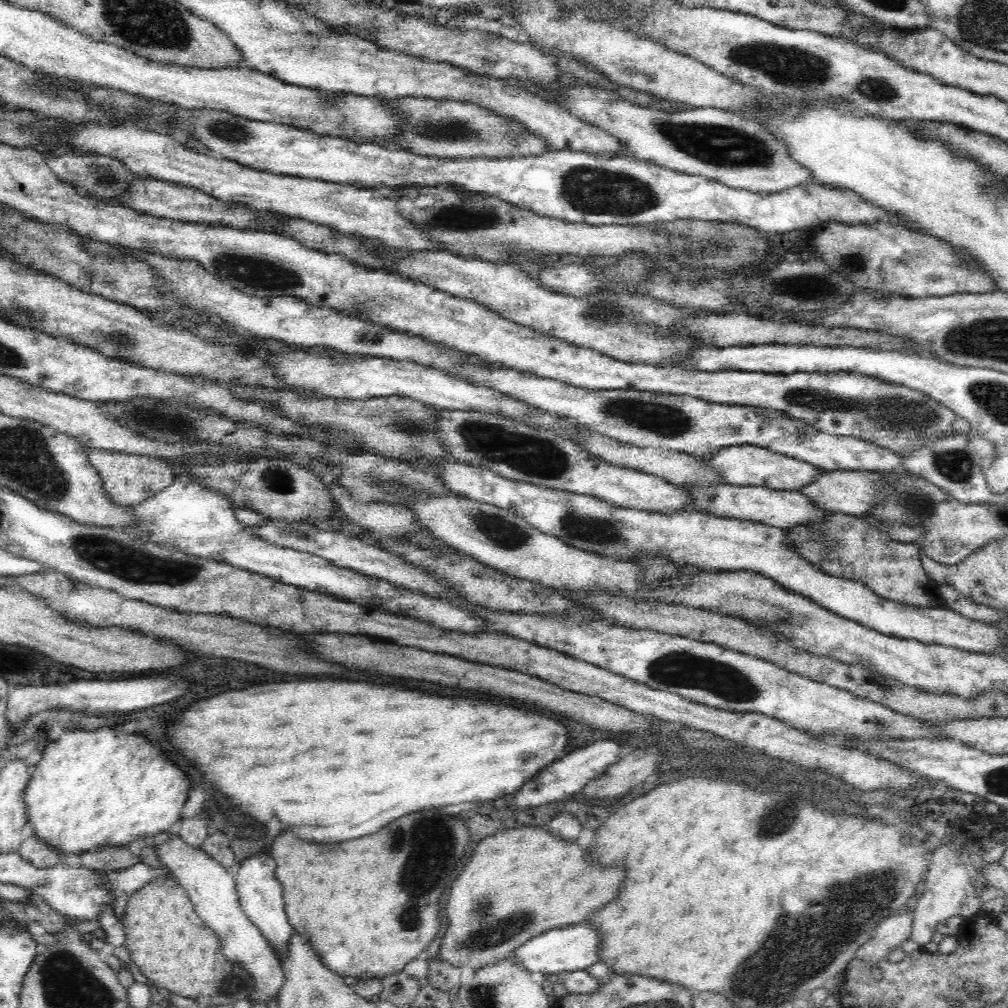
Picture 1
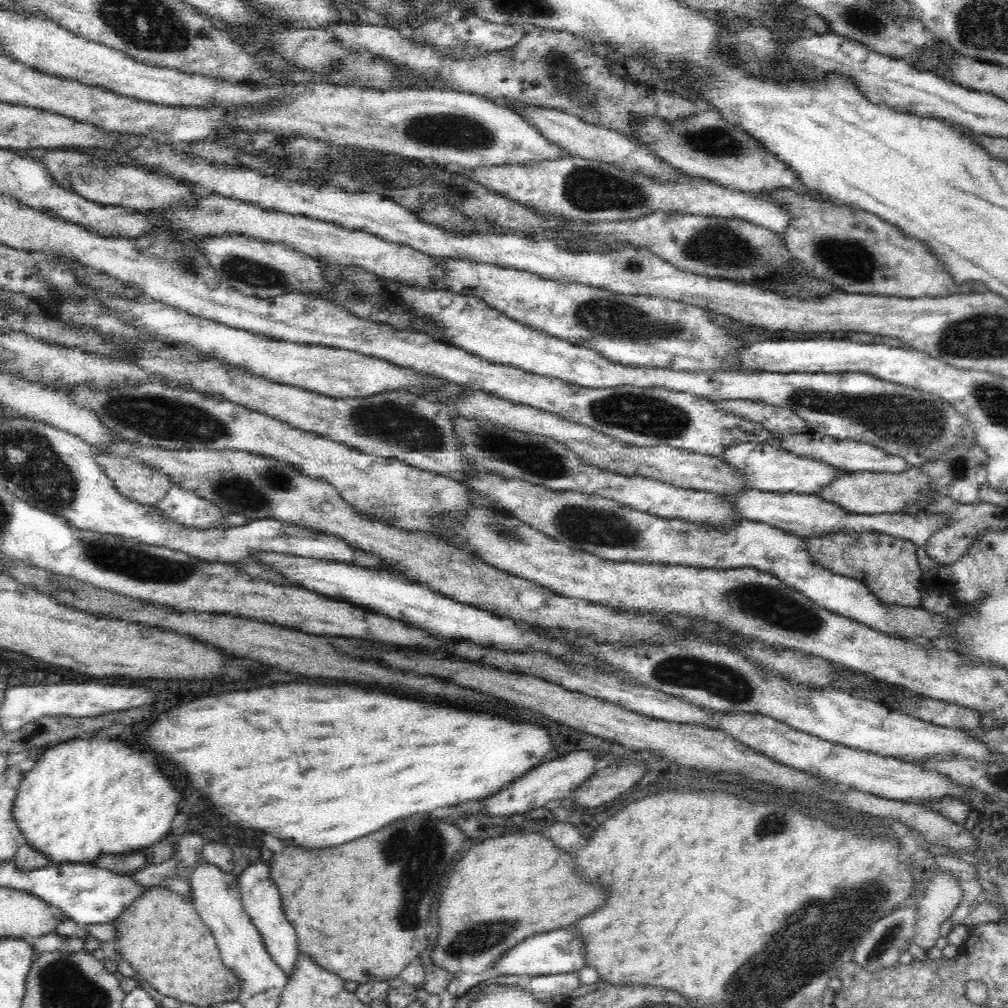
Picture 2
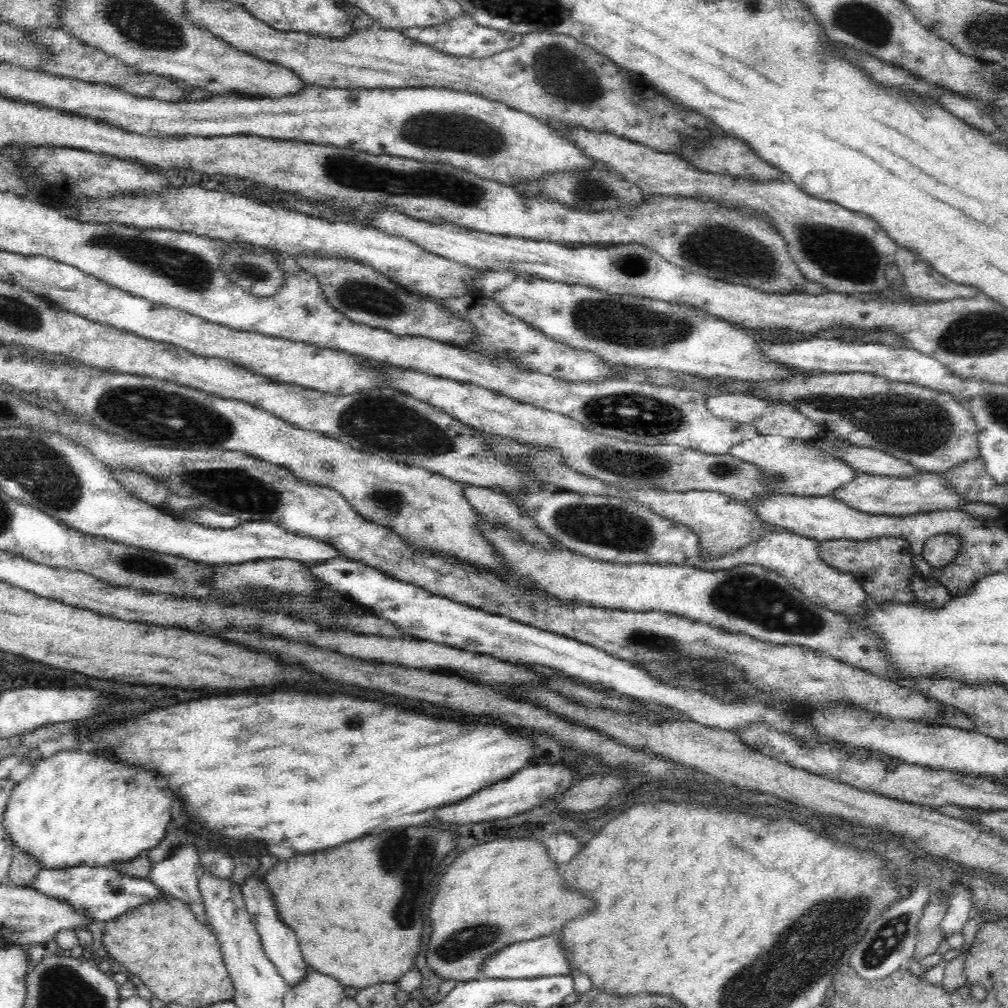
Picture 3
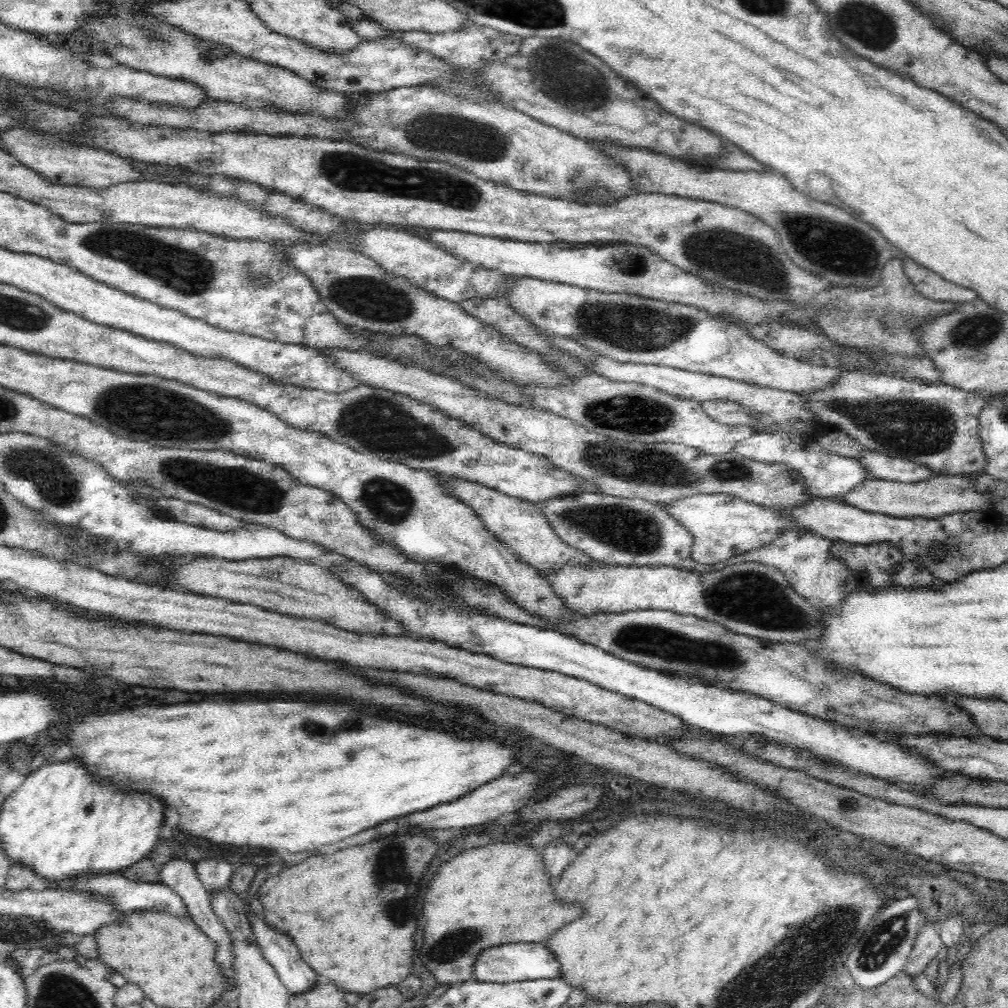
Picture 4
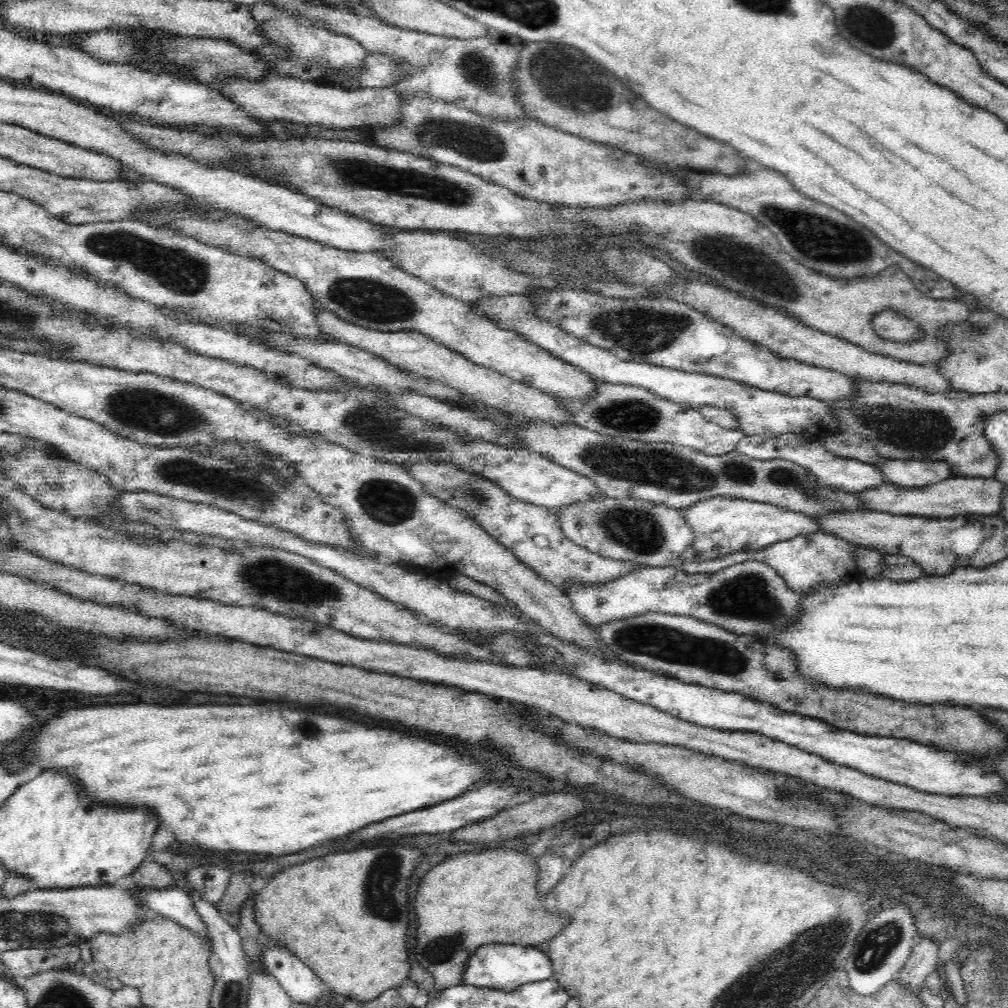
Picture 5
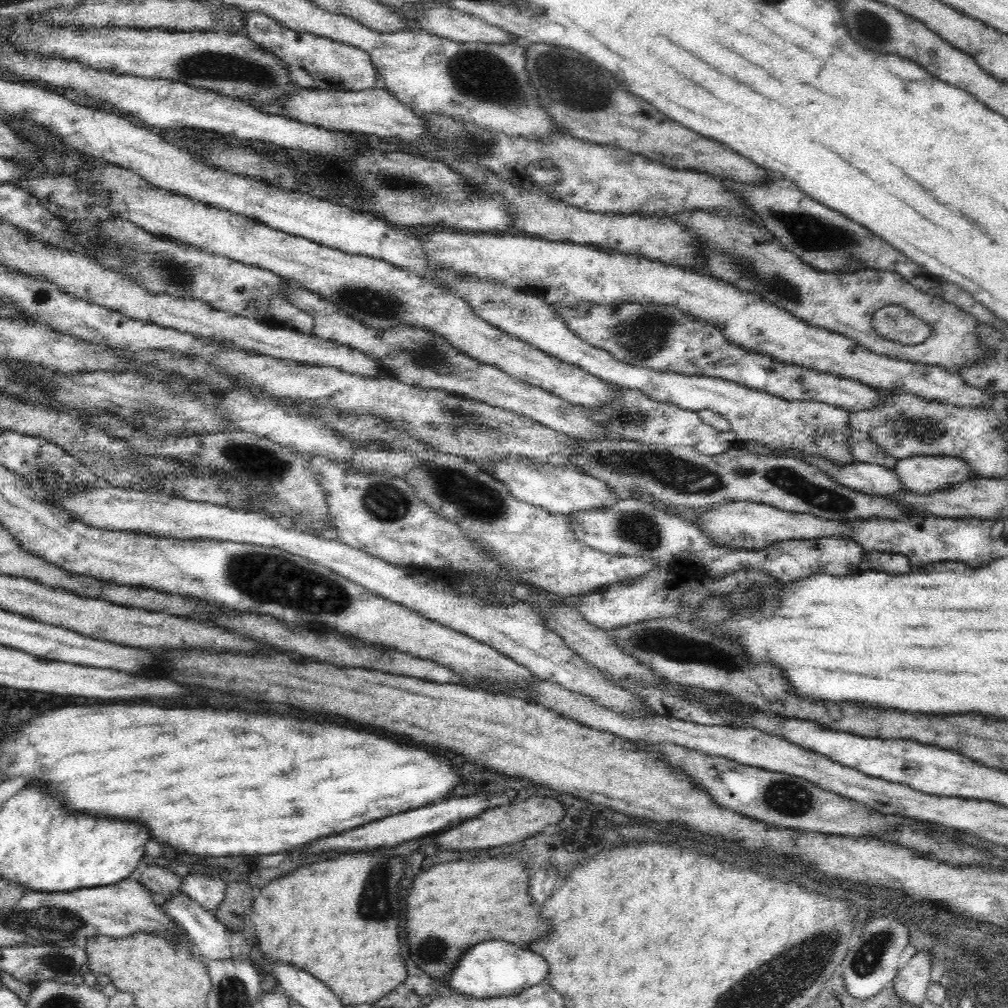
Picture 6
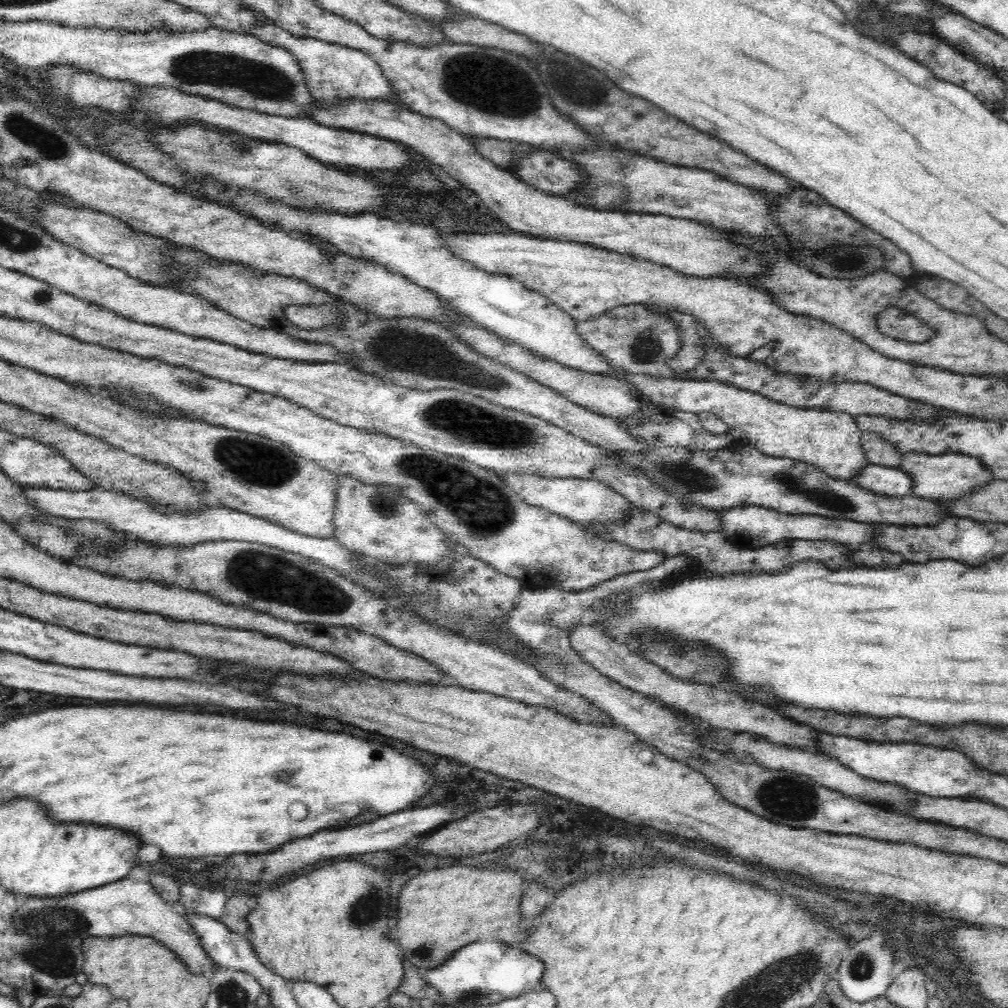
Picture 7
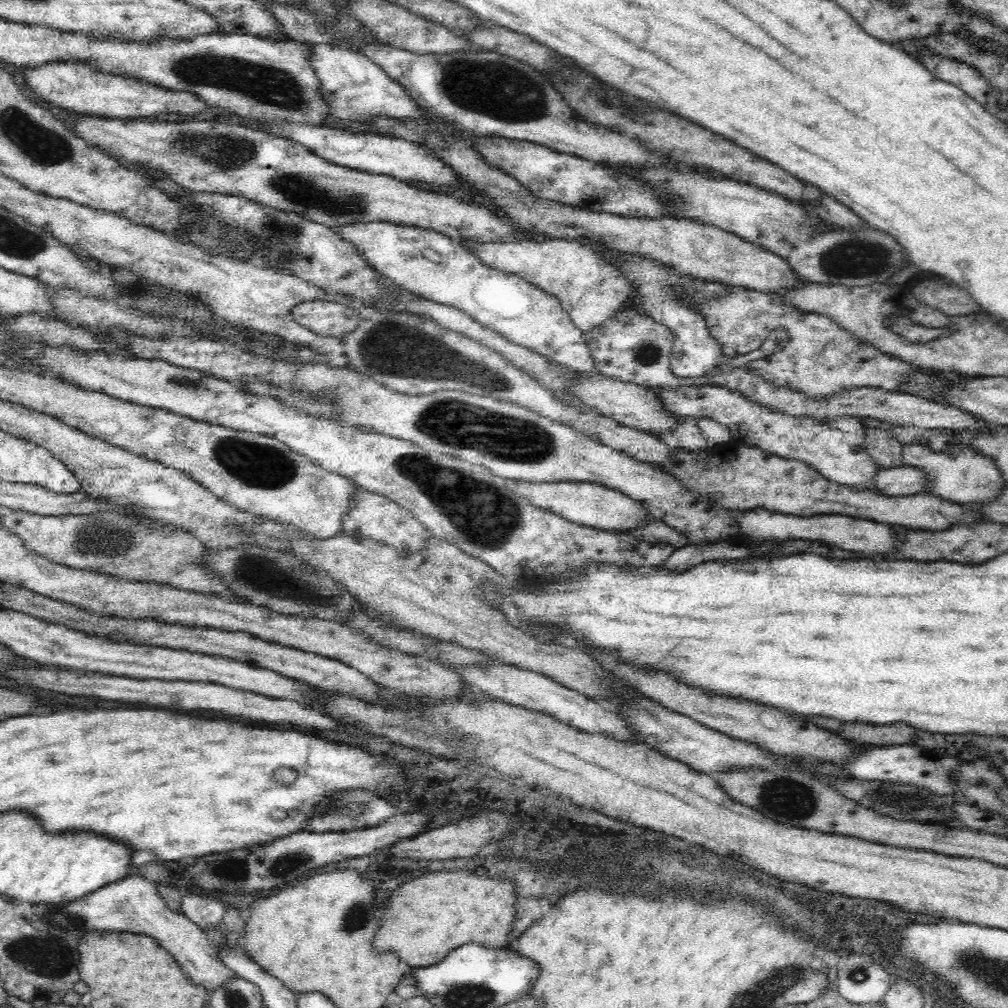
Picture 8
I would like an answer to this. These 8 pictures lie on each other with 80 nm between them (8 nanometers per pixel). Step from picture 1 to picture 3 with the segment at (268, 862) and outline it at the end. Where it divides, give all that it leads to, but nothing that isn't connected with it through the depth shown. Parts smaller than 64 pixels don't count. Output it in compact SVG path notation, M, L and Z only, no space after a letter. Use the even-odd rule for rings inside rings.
M251 876L246 879L246 882L241 886L242 894L245 898L245 905L250 915L252 925L258 932L259 938L262 938L262 948L265 955L270 959L270 962L278 969L278 972L284 978L284 982L290 986L296 986L302 982L309 971L307 962L303 959L301 948L298 944L298 939L294 930L291 930L286 924L283 924L276 913L274 901L270 891L266 889L262 879L256 876Z

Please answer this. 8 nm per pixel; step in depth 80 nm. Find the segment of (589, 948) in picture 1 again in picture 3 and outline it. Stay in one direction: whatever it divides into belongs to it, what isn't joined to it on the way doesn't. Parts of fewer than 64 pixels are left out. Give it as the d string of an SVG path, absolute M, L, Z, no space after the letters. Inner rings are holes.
M555 932L547 937L526 939L504 946L502 950L492 954L482 962L481 972L490 979L533 979L547 976L568 975L569 962L566 961L565 950L561 948L560 932Z

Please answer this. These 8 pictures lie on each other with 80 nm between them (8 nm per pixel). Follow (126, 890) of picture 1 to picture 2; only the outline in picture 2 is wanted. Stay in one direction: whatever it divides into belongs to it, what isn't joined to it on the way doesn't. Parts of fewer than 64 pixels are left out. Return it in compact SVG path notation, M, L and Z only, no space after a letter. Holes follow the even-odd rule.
M190 832L180 836L176 844L175 853L168 861L146 865L146 868L136 871L130 877L142 886L167 887L174 894L193 902L188 879L199 862L204 840L200 834Z

